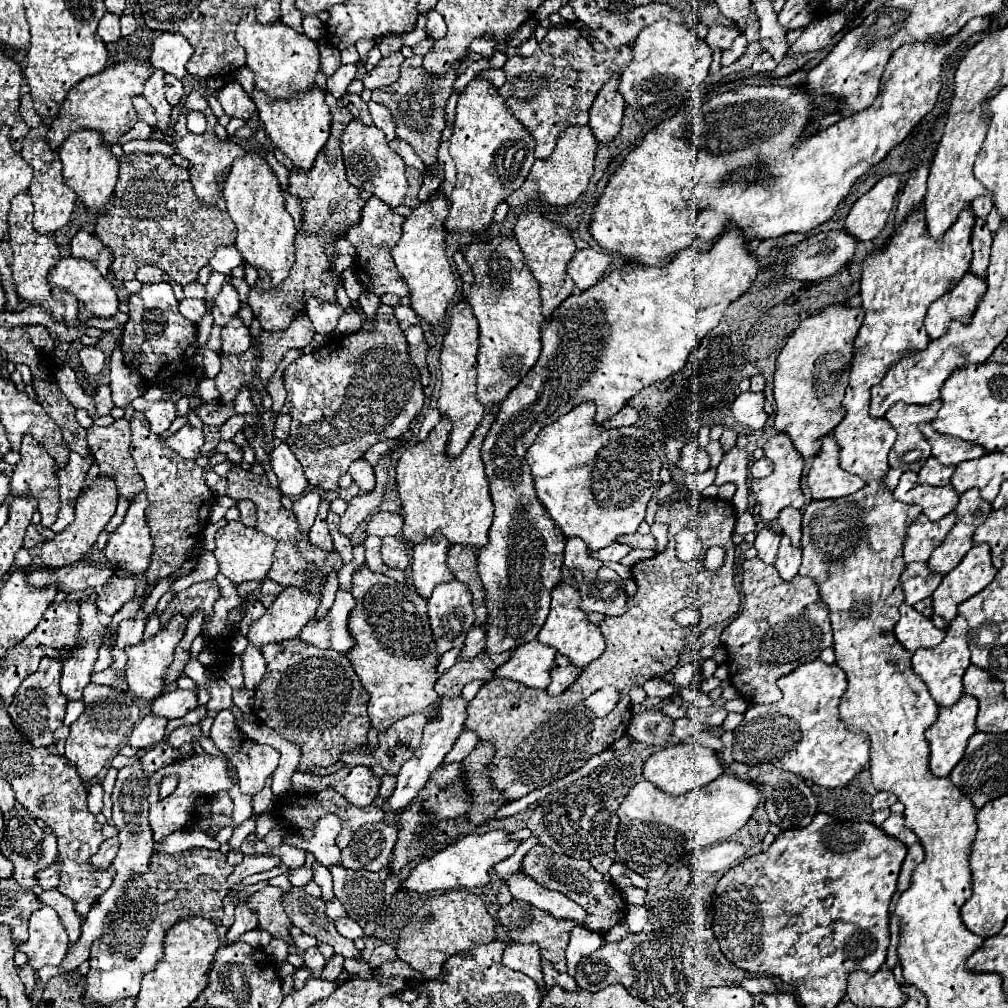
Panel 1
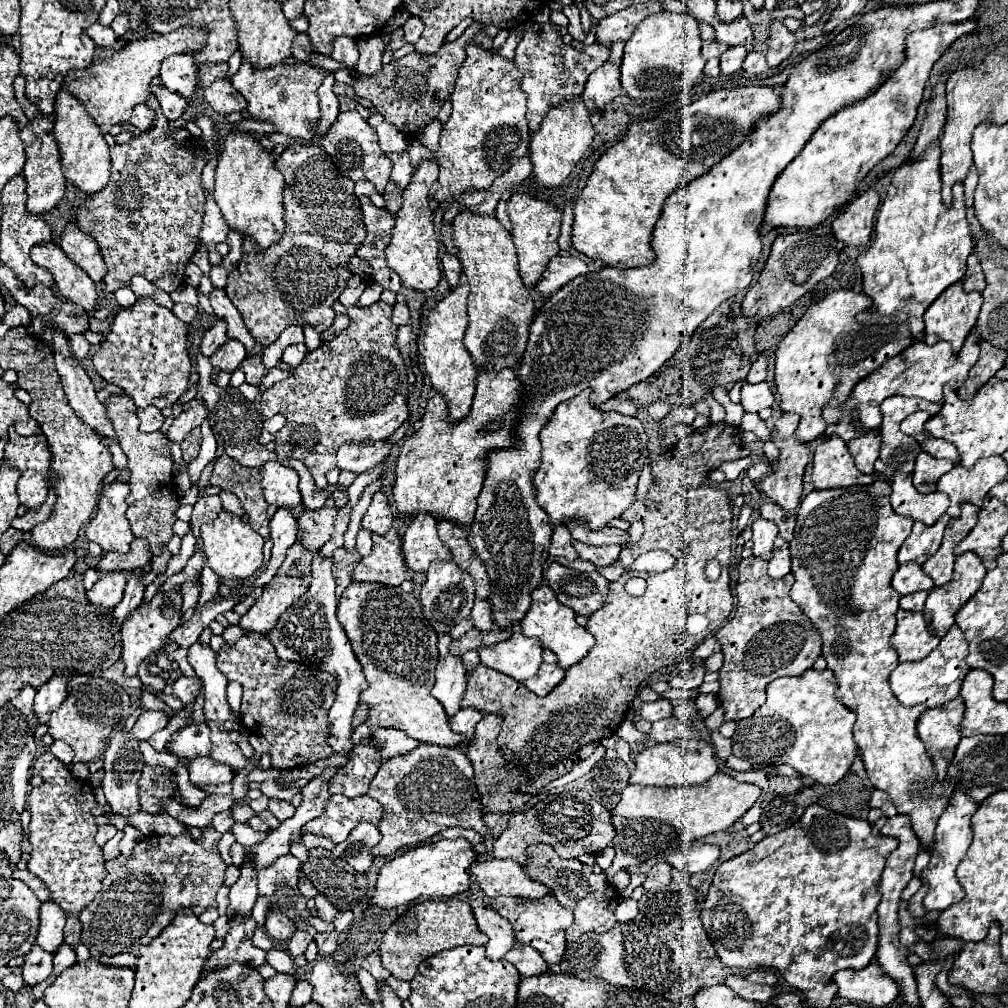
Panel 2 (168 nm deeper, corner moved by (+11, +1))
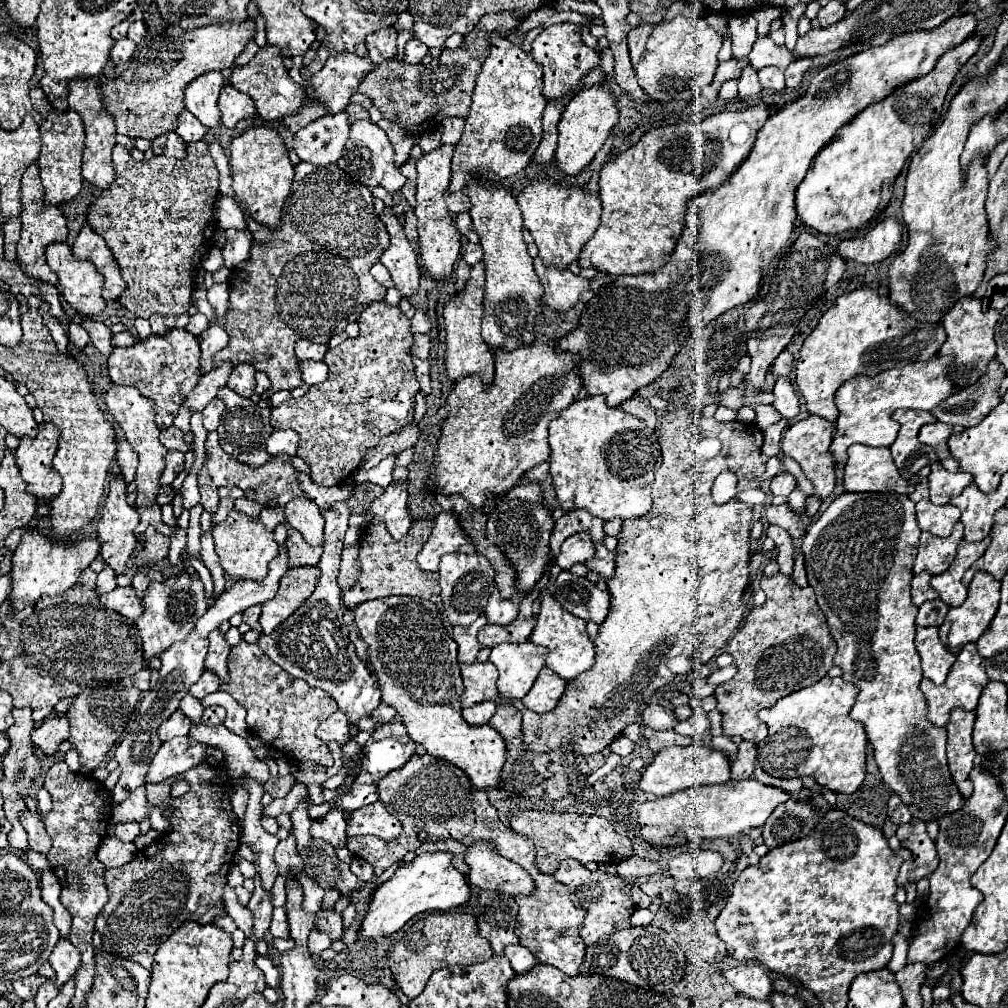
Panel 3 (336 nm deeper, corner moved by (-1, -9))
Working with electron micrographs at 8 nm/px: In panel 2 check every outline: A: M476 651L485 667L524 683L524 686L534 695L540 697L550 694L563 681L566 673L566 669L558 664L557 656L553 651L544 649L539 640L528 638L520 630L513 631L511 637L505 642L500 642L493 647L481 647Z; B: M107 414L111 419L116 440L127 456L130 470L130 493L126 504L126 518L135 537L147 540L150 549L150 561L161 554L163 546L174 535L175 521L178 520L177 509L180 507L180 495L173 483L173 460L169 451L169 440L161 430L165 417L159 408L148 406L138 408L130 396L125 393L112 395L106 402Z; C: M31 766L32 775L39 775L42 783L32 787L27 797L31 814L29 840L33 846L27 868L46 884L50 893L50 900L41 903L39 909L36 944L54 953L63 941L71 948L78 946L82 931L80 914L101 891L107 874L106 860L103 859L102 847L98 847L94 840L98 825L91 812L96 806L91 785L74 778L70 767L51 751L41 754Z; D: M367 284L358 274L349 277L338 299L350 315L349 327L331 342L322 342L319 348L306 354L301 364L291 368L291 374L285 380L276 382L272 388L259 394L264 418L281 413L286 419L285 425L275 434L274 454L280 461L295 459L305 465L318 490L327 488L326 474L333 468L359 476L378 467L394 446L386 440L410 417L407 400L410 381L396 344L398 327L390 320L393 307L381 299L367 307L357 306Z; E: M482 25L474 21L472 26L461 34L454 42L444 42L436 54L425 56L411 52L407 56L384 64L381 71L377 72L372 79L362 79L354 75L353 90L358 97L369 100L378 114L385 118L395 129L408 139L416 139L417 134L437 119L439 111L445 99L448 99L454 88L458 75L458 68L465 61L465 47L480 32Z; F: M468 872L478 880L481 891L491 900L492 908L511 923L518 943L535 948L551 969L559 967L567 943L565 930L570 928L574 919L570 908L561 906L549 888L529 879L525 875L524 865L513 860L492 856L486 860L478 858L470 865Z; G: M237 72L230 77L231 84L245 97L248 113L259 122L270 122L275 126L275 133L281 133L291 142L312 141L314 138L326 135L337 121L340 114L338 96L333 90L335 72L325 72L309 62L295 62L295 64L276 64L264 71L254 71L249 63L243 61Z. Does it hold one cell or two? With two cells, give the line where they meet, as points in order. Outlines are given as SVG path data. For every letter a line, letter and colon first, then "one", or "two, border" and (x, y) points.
A: two, border (544, 649), (542, 662), (536, 674), (523, 682)
B: two, border (138, 408), (135, 412), (139, 421), (139, 429), (146, 432), (159, 431)
C: two, border (50, 900), (54, 901), (64, 913), (64, 940)
D: two, border (385, 441), (379, 440), (361, 444), (343, 443), (335, 454), (336, 466)
E: one
F: two, border (551, 895), (543, 898), (499, 896), (491, 900)
G: two, border (326, 72), (317, 89), (319, 118), (315, 128), (316, 136)

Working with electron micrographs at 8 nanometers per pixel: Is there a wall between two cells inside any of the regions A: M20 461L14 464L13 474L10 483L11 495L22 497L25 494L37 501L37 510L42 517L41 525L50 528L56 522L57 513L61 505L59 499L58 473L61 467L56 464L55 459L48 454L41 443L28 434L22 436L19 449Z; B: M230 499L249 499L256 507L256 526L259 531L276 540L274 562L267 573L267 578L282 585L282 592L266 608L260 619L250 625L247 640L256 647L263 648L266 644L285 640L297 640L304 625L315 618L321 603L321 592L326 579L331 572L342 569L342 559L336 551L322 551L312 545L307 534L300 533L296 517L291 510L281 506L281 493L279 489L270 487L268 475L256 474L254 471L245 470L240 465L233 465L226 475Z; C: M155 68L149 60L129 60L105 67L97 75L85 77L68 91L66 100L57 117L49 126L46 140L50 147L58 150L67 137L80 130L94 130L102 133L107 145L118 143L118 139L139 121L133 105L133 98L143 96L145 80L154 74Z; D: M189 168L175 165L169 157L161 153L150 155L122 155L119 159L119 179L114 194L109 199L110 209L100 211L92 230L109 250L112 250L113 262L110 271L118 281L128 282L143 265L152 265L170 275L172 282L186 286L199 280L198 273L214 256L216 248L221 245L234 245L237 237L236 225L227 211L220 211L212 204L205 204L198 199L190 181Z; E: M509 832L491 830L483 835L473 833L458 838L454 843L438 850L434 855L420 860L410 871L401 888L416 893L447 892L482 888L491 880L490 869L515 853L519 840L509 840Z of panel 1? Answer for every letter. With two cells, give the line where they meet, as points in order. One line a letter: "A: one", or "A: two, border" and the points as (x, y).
A: one
B: two, border (283, 588), (293, 584), (296, 587), (303, 588), (314, 595), (320, 596)
C: one
D: one
E: one

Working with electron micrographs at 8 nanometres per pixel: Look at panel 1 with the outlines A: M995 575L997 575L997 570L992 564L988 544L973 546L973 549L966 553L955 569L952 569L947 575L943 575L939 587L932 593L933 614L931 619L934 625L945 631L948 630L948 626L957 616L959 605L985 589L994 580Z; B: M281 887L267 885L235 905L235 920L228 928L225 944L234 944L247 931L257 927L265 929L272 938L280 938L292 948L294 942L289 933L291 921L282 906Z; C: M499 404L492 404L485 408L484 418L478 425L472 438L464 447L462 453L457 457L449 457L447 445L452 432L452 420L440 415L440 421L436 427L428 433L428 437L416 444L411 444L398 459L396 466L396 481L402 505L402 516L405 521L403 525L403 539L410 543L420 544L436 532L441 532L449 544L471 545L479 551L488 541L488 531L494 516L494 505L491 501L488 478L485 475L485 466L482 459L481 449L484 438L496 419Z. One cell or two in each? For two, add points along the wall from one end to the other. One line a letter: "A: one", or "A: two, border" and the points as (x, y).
A: one
B: two, border (248, 898), (247, 904), (256, 913), (258, 926)
C: one

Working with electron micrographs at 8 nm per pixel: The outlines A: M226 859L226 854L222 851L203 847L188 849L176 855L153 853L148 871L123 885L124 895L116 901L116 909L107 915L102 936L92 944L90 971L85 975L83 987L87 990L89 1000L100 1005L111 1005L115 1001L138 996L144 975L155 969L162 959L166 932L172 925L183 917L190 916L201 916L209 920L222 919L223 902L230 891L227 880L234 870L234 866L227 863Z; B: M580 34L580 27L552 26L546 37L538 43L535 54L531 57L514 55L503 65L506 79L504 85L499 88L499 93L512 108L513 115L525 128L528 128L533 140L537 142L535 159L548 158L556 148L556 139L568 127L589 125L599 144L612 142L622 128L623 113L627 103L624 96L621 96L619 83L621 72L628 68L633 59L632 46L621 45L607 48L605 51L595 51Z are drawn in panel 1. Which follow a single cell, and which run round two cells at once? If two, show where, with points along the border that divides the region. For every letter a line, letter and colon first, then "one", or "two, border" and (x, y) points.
A: one
B: two, border (620, 73), (616, 72), (612, 75), (599, 89), (588, 111), (587, 124)

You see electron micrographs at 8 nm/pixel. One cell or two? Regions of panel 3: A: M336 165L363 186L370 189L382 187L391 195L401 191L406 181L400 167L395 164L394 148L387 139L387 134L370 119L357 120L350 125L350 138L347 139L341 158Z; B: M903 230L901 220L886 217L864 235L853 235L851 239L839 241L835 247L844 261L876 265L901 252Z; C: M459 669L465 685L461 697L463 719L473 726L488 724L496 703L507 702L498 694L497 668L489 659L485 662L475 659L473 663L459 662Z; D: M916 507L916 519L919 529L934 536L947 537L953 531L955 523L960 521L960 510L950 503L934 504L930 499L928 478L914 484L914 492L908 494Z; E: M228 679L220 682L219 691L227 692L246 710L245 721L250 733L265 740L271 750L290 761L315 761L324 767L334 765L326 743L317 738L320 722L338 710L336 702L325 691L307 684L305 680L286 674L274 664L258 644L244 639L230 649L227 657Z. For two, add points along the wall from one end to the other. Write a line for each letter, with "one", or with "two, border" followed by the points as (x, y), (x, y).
A: one
B: one
C: two, border (496, 702), (492, 699), (485, 699), (462, 708)
D: one
E: one

